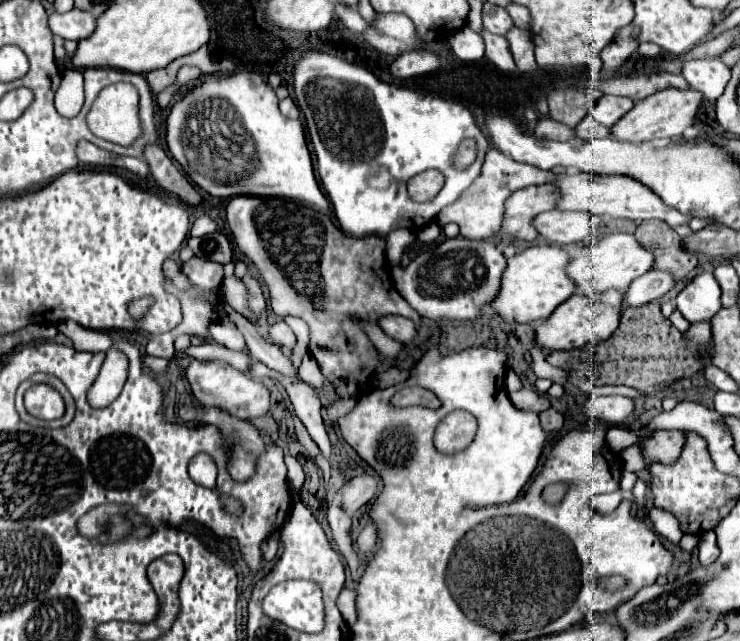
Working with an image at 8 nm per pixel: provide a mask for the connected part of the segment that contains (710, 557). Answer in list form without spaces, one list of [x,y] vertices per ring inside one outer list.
[[[710,530],[710,532],[702,532],[700,534],[700,542],[698,542],[698,550],[702,552],[702,556],[706,556],[706,566],[710,562],[716,560],[716,554],[718,554],[718,544],[716,544],[716,534]]]

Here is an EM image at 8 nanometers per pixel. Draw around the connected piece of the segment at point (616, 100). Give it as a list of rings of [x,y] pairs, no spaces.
[[[602,96],[596,106],[592,108],[590,116],[598,120],[602,126],[614,126],[626,112],[630,112],[634,106],[632,100],[622,96]]]

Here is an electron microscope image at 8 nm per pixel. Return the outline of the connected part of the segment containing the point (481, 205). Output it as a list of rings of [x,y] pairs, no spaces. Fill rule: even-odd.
[[[490,148],[486,154],[486,162],[482,166],[482,174],[474,180],[474,184],[462,192],[462,196],[452,202],[448,208],[442,208],[436,214],[436,222],[440,226],[448,224],[448,222],[456,222],[460,226],[460,236],[464,238],[472,238],[472,240],[500,240],[504,238],[500,234],[500,220],[504,216],[504,200],[508,200],[508,196],[520,188],[532,186],[532,184],[552,184],[556,180],[556,176],[552,172],[544,172],[536,166],[530,164],[520,164],[520,162],[512,162],[512,158],[504,156],[500,150]]]

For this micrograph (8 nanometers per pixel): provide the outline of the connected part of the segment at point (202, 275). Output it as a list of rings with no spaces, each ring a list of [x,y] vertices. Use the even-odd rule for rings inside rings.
[[[190,258],[188,262],[182,264],[182,270],[192,280],[192,284],[200,290],[214,290],[224,280],[222,264],[200,260],[200,258]]]

